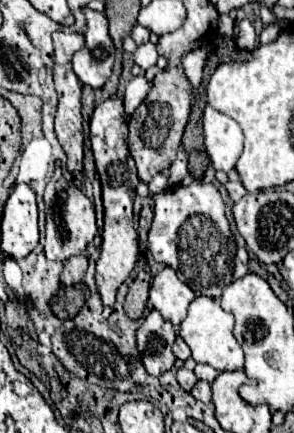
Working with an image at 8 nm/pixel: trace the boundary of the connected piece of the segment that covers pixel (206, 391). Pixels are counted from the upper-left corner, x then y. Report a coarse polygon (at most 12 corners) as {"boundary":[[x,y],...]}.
{"boundary":[[199,380],[191,390],[197,400],[211,402],[211,384]]}

